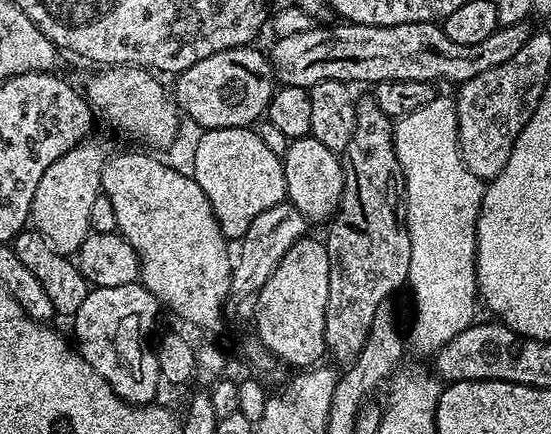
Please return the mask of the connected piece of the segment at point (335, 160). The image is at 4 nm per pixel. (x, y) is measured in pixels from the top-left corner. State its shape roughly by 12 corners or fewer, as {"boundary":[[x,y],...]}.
{"boundary":[[309,134],[281,158],[287,199],[312,224],[343,201],[343,163]]}

